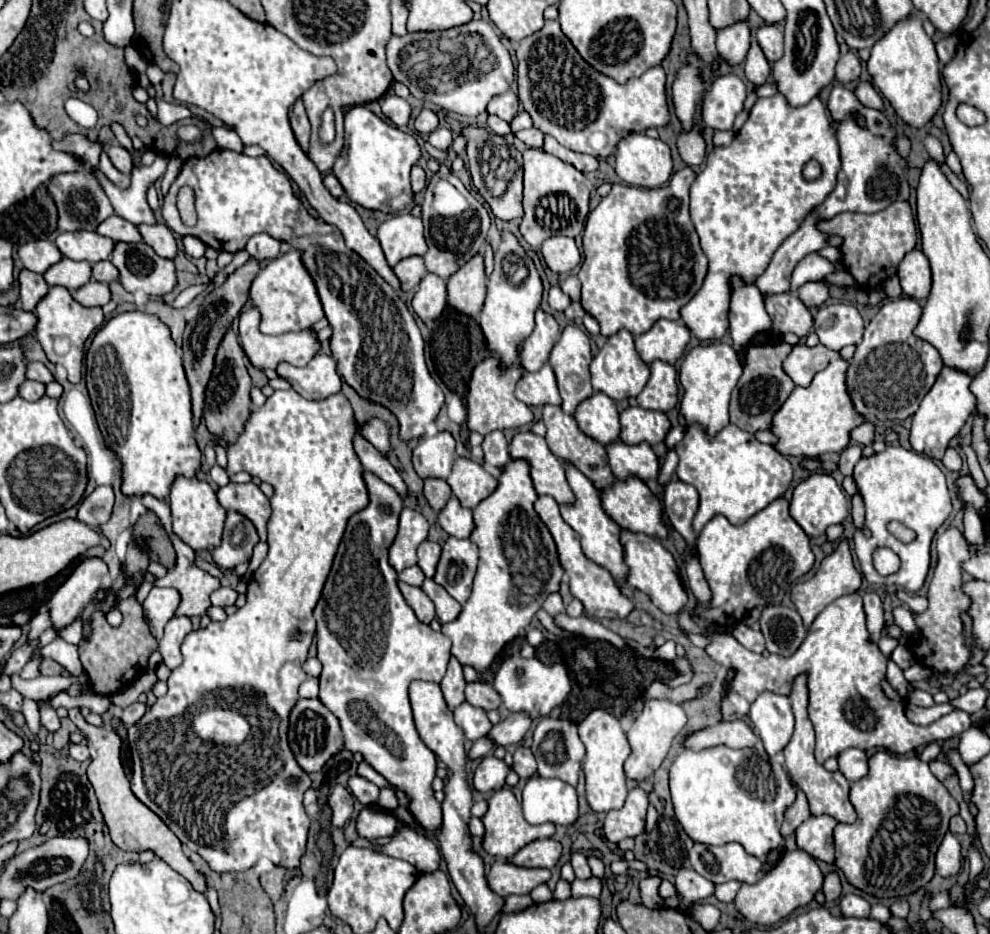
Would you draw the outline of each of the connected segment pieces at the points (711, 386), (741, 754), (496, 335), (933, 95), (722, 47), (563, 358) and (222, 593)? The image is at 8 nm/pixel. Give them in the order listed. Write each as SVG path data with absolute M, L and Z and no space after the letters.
M710 343L710 345L698 345L690 349L680 367L680 383L684 387L680 413L686 417L686 423L704 425L710 437L716 435L722 427L726 427L730 393L736 387L740 375L742 375L742 363L738 353L730 345Z
M726 745L700 751L684 749L670 767L670 793L676 819L692 841L704 845L726 845L730 841L738 841L750 855L758 857L760 861L766 861L768 851L784 843L784 837L780 835L784 811L796 799L796 791L788 773L780 763L772 763L766 751L758 753L756 749L730 749Z
M508 233L500 239L498 251L494 253L496 267L488 281L488 295L478 317L478 323L488 341L488 349L500 357L504 367L518 363L518 345L534 329L534 311L542 299L542 281L534 267L534 261L528 257L526 249L518 243L516 235Z
M918 11L900 19L874 47L868 61L868 71L880 93L892 103L896 113L912 127L924 127L942 105L940 61L932 39L922 27Z
M742 19L730 27L718 29L716 49L728 65L738 65L744 61L750 49L750 23Z
M572 324L568 325L558 343L554 345L554 349L550 351L550 367L554 369L556 373L556 379L558 379L558 389L560 389L560 395L562 395L562 409L566 413L574 413L574 409L578 407L580 401L588 399L594 391L592 391L590 373L588 373L588 367L592 361L592 351L590 348L590 337L579 326Z
M220 587L212 593L212 605L218 605L218 607L228 607L228 605L234 605L236 603L236 597L238 593L232 589L232 587Z

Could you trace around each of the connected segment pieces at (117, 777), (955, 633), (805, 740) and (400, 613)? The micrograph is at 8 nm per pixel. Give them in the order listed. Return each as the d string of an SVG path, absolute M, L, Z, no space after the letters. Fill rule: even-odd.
M70 709L72 723L90 739L92 747L96 749L96 757L92 759L92 763L88 765L88 779L96 791L98 803L100 803L100 811L104 817L104 823L110 829L110 837L112 843L124 851L134 851L134 853L142 853L146 849L152 849L160 859L164 859L174 871L178 871L182 877L186 877L192 887L196 891L206 891L206 883L202 879L202 875L198 873L198 869L192 865L192 861L184 855L180 839L166 827L166 823L162 823L162 819L158 815L154 815L154 811L150 811L132 791L130 791L130 779L124 773L122 767L122 759L120 759L120 747L122 747L122 739L116 735L114 729L104 729L104 727L94 727L88 725L84 721L84 717L80 715L80 709Z
M950 527L938 537L938 565L932 579L932 595L928 597L928 609L920 615L914 615L916 625L922 633L922 639L912 645L916 661L922 665L934 667L940 673L960 673L970 661L970 647L964 639L964 625L960 615L970 607L970 597L962 593L962 563L970 559L974 551L970 551L966 537L960 529Z
M806 673L798 675L792 683L790 693L794 717L796 717L796 729L790 739L790 743L784 747L784 765L790 771L790 777L798 783L798 787L806 793L812 815L832 815L840 823L854 823L856 811L848 799L850 781L842 773L830 773L826 771L816 759L814 759L814 727L808 719L808 685L806 685Z
M364 471L364 481L370 493L370 503L366 509L350 517L346 533L334 557L332 571L324 585L322 599L314 609L314 617L318 623L318 659L322 663L320 701L338 717L344 733L344 747L352 753L362 753L366 763L370 763L392 785L408 793L408 797L412 799L410 813L420 821L424 829L438 829L442 823L442 811L432 791L432 779L436 775L436 755L424 745L424 741L416 733L412 709L408 703L408 685L414 679L440 683L446 673L452 643L444 633L432 631L428 625L416 619L412 607L404 601L398 589L398 573L388 563L388 549L398 533L402 499L390 485L386 485L368 471Z

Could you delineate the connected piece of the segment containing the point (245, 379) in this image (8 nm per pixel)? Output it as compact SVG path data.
M234 329L226 331L218 353L216 353L216 367L212 371L212 379L208 383L206 389L206 407L204 407L204 421L210 429L210 433L218 439L222 439L224 443L232 443L236 441L238 433L242 431L248 415L250 415L250 375L244 363L246 355L242 351L242 345L238 343L238 335L234 333Z

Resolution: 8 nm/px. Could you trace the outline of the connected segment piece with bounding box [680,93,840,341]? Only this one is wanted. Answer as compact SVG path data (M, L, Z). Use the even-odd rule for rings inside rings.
M776 93L768 99L758 99L750 111L748 121L736 133L734 141L728 147L714 147L708 153L704 171L698 173L696 181L690 187L690 215L694 227L700 235L700 245L710 261L708 275L700 291L682 307L682 321L698 339L720 339L728 329L728 305L730 305L730 279L740 277L744 283L754 283L758 275L768 267L774 251L780 243L792 235L804 215L820 205L826 195L834 189L836 173L840 169L840 149L836 139L838 121L830 117L826 103L816 95L808 105L792 107L782 93ZM810 159L820 161L822 177L816 181L806 181L802 177L802 167Z

